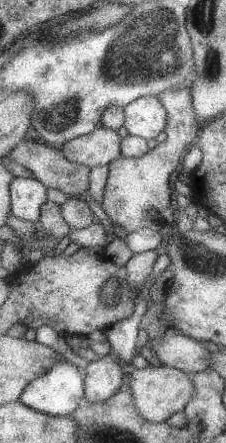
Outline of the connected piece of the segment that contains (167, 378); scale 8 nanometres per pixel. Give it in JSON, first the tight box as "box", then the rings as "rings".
{"box":[130,366,195,423],"rings":[[[152,366],[136,370],[130,384],[135,394],[139,412],[151,422],[163,423],[177,412],[187,412],[191,400],[195,399],[195,374],[171,366]]]}

